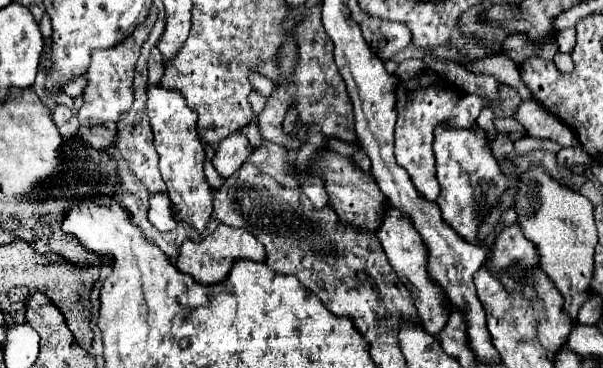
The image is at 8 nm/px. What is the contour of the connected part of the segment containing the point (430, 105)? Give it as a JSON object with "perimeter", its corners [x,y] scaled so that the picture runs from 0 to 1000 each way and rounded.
{"perimeter":[[[693,204],[677,220],[663,220],[657,247],[660,280],[660,329],[653,356],[653,421],[663,454],[670,454],[687,497],[687,508],[697,519],[703,541],[720,546],[730,524],[723,470],[720,470],[720,410],[716,410],[716,361],[726,334],[740,334],[746,345],[786,345],[789,323],[799,302],[799,291],[809,280],[796,258],[776,258],[753,247],[750,236],[740,236],[723,204]]]}

